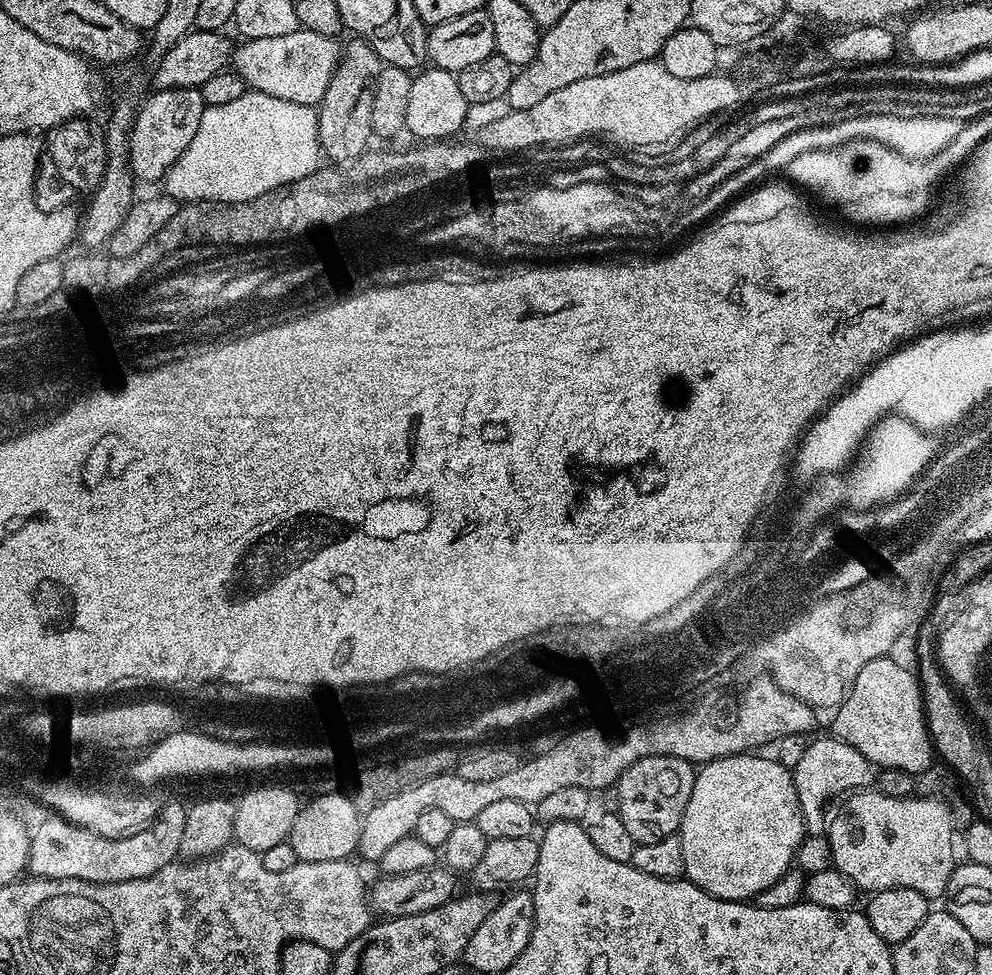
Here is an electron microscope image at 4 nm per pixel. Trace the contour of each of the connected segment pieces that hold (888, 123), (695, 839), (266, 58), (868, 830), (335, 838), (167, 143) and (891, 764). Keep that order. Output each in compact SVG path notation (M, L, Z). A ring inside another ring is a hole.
M855 114L846 116L827 126L796 131L778 142L762 157L716 186L704 200L694 203L689 209L679 214L675 219L674 226L676 224L678 229L684 230L692 224L698 224L706 219L702 222L705 223L716 213L719 213L730 201L739 197L748 187L755 185L759 181L757 180L759 174L764 173L765 170L785 169L794 158L800 157L805 152L833 151L850 143L855 143L857 140L870 140L878 141L887 148L895 150L896 153L902 153L908 159L930 158L943 147L948 146L961 133L963 125L962 120L954 117L900 118L890 115Z
M741 754L738 756L724 756L720 760L711 760L697 771L694 790L690 790L690 802L686 802L686 814L682 814L678 835L682 842L684 876L687 879L699 886L706 894L710 894L719 900L751 901L762 890L766 890L766 886L778 882L778 878L782 878L782 874L793 867L796 851L806 837L804 816L800 812L800 803L798 802L796 787L792 781L791 771L781 766L777 760L770 760L763 754Z
M303 30L276 38L245 39L235 45L230 64L251 91L316 106L326 94L326 86L330 86L330 78L340 62L342 49L336 43L333 37Z
M861 790L851 793L840 806L831 817L826 837L832 851L832 867L841 872L856 890L871 894L891 888L909 888L929 898L943 897L947 893L958 857L952 853L952 809L943 800L921 798L915 794L890 798L875 790Z
M320 794L315 798L317 800L301 807L300 813L294 818L292 833L287 839L287 843L294 846L297 861L309 864L349 859L357 851L361 832L362 816L357 805L349 797L348 801L344 794Z
M162 88L151 94L153 96L145 104L137 107L136 121L130 134L128 161L137 181L160 182L178 161L183 160L186 146L194 142L194 134L198 134L206 105L198 88Z
M887 655L866 662L847 698L833 713L831 735L854 746L876 768L920 775L933 767L936 755L924 721L923 689L919 677Z

